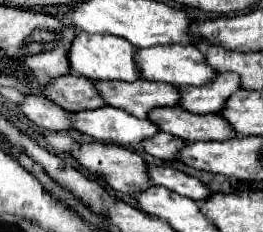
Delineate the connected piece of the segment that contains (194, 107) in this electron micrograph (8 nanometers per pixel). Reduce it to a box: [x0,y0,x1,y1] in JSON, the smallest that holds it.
[179,73,239,113]

